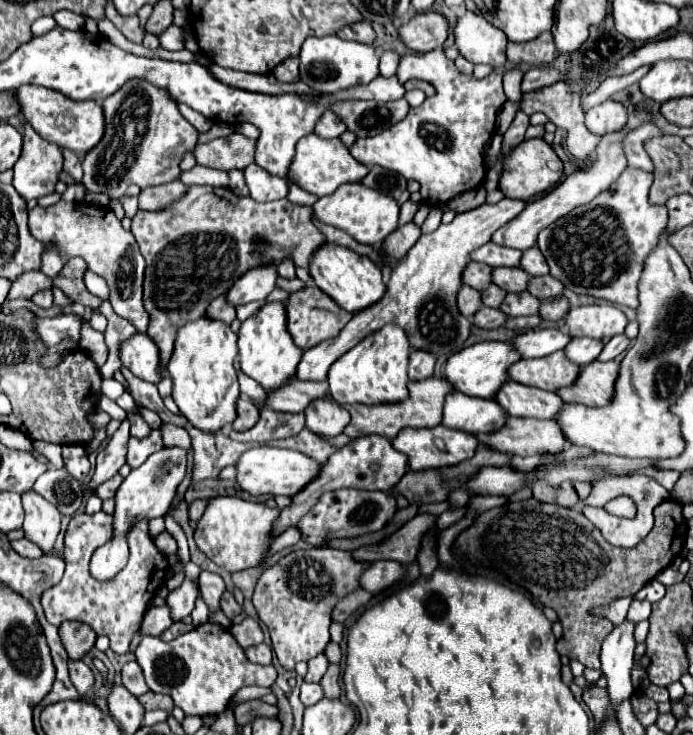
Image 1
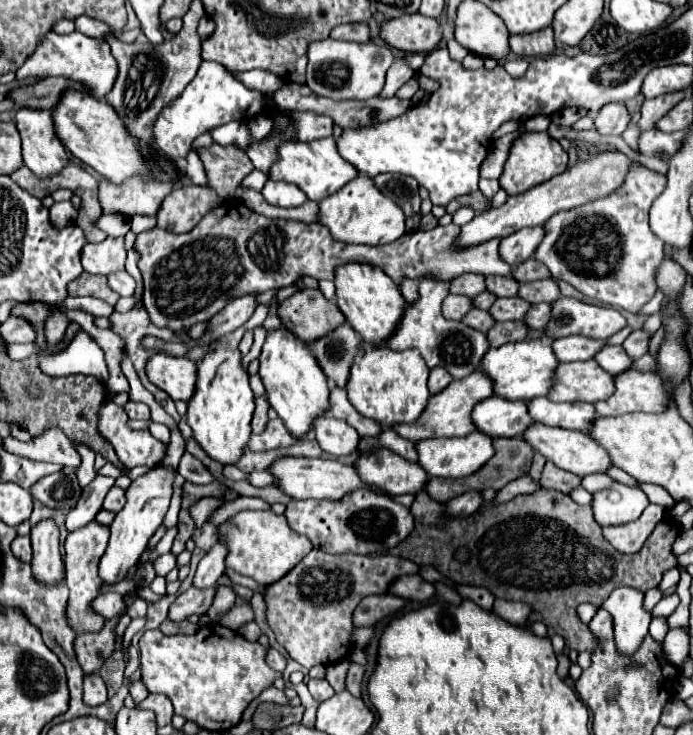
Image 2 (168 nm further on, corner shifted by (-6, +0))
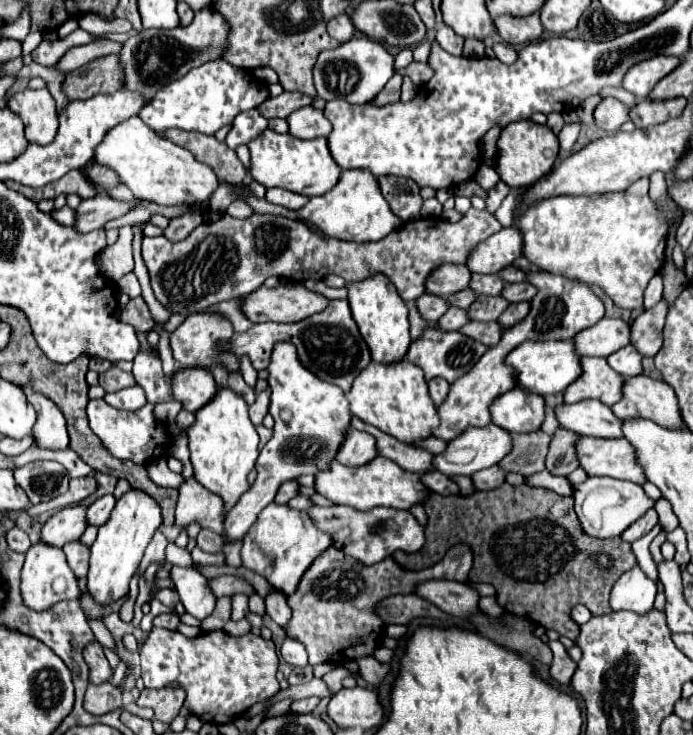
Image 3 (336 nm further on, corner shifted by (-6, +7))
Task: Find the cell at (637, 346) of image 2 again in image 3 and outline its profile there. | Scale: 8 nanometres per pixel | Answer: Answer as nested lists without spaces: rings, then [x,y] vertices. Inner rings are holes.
[[[665,298],[659,300],[653,308],[645,310],[637,316],[631,328],[631,342],[643,356],[655,356],[663,346],[663,324],[667,316],[667,302]]]

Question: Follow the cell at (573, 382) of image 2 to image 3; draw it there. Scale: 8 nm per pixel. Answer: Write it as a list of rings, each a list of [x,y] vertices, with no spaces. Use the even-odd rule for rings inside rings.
[[[583,358],[583,374],[565,390],[565,402],[575,404],[579,400],[601,400],[613,406],[621,400],[621,388],[625,378],[617,374],[605,358]]]

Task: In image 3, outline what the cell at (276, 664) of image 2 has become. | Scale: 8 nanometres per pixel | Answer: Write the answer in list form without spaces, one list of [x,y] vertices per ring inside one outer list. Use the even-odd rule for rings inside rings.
[[[289,636],[283,640],[281,656],[283,656],[283,658],[285,658],[285,662],[289,662],[291,666],[299,666],[299,668],[303,668],[303,666],[307,666],[307,664],[309,664],[309,662],[307,662],[305,646],[303,646],[299,640],[289,638]]]

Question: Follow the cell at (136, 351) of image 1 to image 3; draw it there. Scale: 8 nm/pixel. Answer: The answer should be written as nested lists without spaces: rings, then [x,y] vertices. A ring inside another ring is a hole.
[[[205,368],[179,370],[171,378],[171,386],[173,386],[173,398],[179,400],[183,408],[189,412],[195,412],[199,410],[199,406],[205,406],[207,402],[211,402],[217,390],[217,384],[211,372],[207,372]]]

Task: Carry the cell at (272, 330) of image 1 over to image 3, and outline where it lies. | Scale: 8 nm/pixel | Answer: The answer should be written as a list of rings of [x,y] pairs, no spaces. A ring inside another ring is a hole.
[[[279,342],[271,354],[269,364],[269,386],[271,386],[271,406],[269,412],[275,420],[273,438],[263,446],[257,460],[257,480],[247,494],[229,510],[225,518],[225,532],[231,540],[243,538],[251,528],[259,512],[273,502],[279,486],[287,480],[299,478],[303,474],[317,474],[319,470],[329,470],[347,430],[351,428],[351,410],[345,392],[339,386],[319,380],[311,374],[297,358],[295,346],[289,342]]]

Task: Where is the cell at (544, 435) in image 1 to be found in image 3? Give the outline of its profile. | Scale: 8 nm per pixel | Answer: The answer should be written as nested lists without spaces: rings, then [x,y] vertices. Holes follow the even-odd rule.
[[[581,436],[577,440],[577,456],[581,468],[589,476],[609,476],[629,480],[639,486],[647,482],[643,468],[635,458],[635,448],[625,440],[605,440]]]

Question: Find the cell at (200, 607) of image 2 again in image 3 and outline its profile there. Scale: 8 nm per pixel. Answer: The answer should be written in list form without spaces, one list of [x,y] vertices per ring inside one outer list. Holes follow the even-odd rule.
[[[219,576],[219,578],[209,580],[209,586],[213,588],[213,592],[215,592],[217,598],[229,596],[229,594],[251,596],[255,592],[253,586],[245,578],[241,578],[241,576]]]

